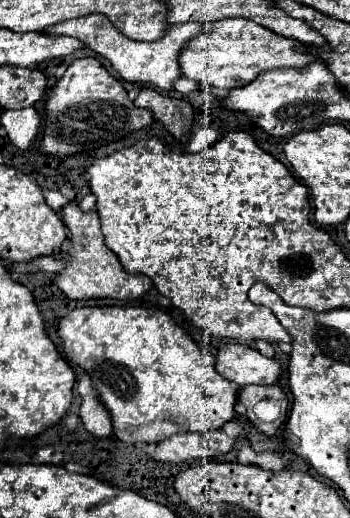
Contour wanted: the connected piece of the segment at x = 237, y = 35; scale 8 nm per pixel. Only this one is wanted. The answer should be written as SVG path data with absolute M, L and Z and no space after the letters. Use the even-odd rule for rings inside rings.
M219 20L209 24L211 30L199 34L191 40L183 52L179 54L181 72L185 78L193 78L217 88L235 90L247 86L259 74L275 68L305 68L311 62L317 62L315 52L307 44L299 44L299 40L287 40L283 36L275 36L275 32L267 32L253 20Z

